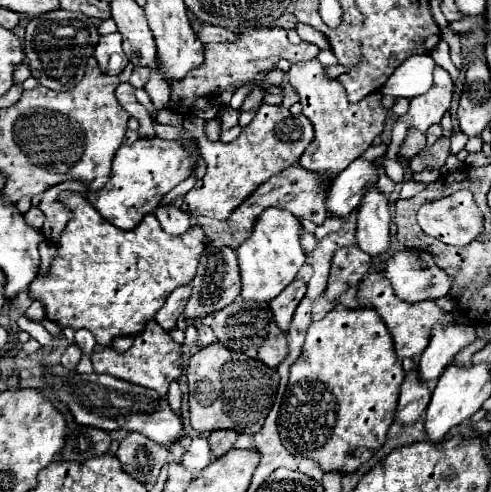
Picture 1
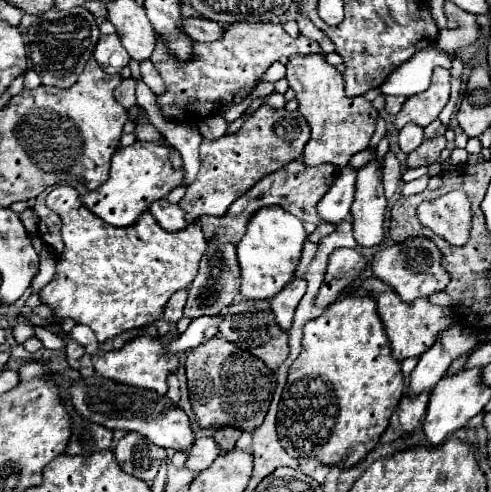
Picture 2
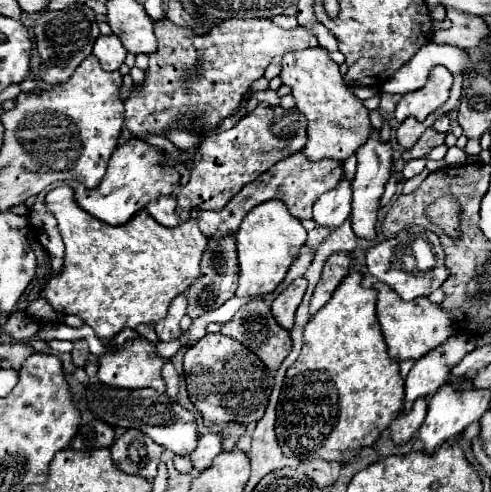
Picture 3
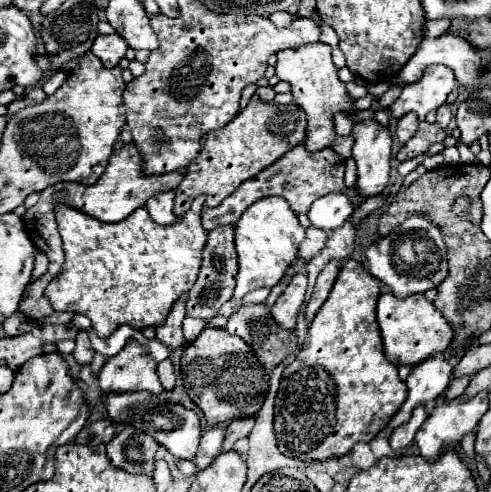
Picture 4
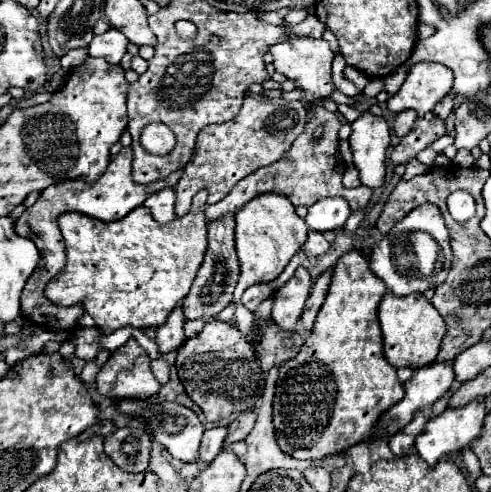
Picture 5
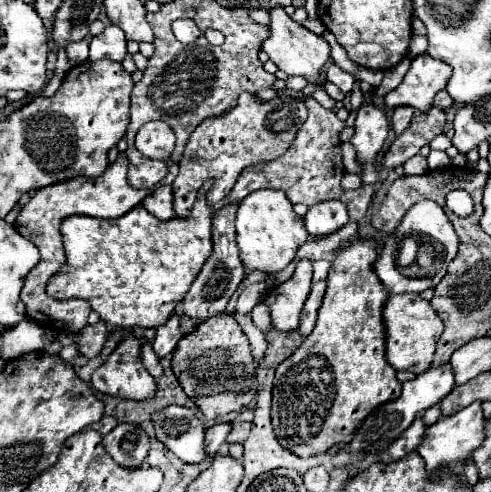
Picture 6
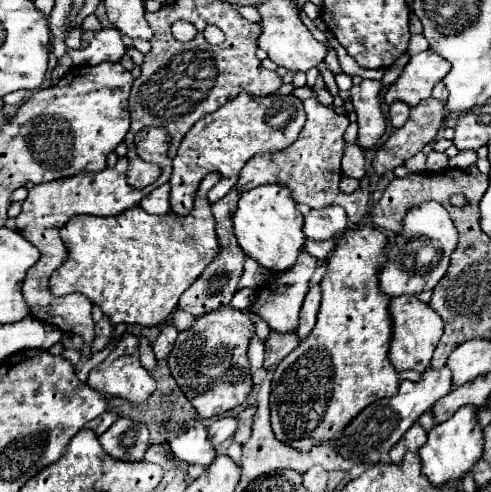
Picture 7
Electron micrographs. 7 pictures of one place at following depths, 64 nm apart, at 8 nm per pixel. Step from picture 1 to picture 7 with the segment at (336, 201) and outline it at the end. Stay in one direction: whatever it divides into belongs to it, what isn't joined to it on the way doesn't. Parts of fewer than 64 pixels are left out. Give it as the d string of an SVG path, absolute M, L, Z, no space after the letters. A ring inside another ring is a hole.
M334 204L328 208L310 210L304 218L304 234L310 240L328 240L336 234L344 232L348 226L348 218L342 206Z

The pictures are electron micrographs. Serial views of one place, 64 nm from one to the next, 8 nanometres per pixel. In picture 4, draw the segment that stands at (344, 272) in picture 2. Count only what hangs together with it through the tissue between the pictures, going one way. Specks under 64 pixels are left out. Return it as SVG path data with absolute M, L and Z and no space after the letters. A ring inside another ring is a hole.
M330 260L330 262L324 266L324 270L320 272L320 276L318 276L318 280L316 280L316 286L314 286L314 290L312 290L310 302L308 302L308 306L306 306L308 322L314 320L316 312L318 312L320 306L326 302L326 298L328 298L328 294L330 294L330 290L332 290L332 284L334 284L336 278L338 278L340 268L342 268L342 262L340 262L340 260Z

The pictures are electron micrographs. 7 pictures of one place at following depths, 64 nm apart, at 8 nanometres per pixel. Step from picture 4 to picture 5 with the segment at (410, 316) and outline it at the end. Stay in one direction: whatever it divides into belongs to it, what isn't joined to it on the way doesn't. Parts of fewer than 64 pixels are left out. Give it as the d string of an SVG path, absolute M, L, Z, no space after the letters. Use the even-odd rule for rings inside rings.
M386 292L378 306L378 320L384 338L384 356L394 368L422 368L436 360L440 344L446 336L446 322L422 294L400 298Z

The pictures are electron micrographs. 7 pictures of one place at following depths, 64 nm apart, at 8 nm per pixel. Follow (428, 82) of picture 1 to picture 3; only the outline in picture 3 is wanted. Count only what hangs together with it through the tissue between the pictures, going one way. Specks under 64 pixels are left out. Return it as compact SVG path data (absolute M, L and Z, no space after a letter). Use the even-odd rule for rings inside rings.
M430 41L428 44L424 44L412 56L412 60L406 62L380 88L382 88L382 92L388 92L388 94L416 92L416 90L424 88L428 72L438 65L446 66L450 72L466 72L468 70L468 56L462 48L440 45Z

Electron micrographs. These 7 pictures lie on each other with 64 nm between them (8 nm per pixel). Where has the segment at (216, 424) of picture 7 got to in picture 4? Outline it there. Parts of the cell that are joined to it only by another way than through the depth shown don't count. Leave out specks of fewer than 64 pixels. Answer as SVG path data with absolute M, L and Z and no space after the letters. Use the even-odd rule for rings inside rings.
M210 428L202 434L198 452L194 456L194 464L198 470L204 470L206 466L210 466L212 460L222 452L222 440L224 440L222 428Z

